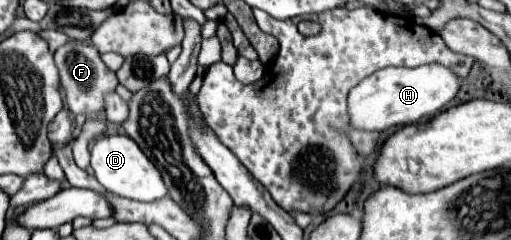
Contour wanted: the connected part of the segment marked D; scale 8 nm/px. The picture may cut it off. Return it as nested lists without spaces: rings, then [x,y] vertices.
[[[105,135],[95,141],[91,149],[91,167],[95,169],[97,181],[109,191],[119,197],[135,199],[135,201],[155,201],[167,195],[167,187],[161,179],[157,167],[145,157],[139,145],[127,135]]]

